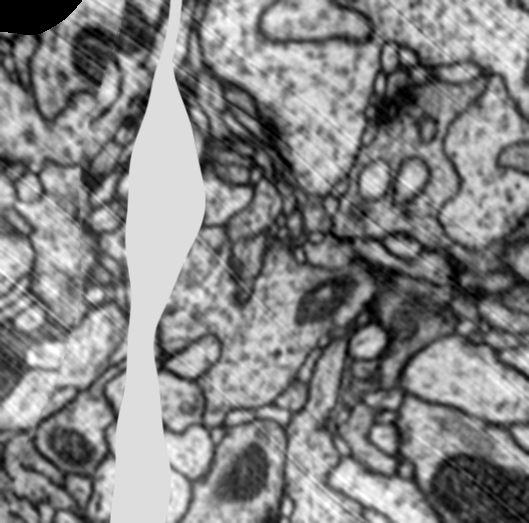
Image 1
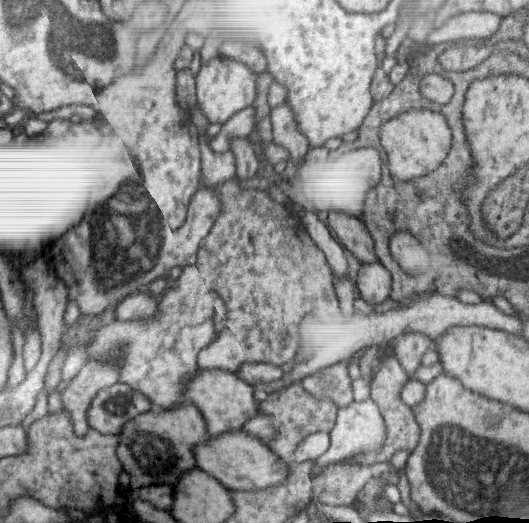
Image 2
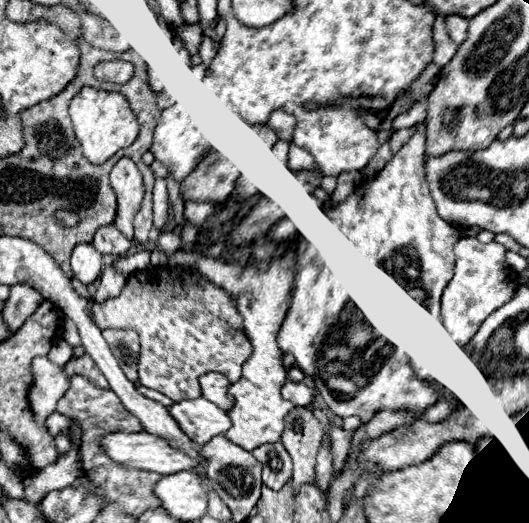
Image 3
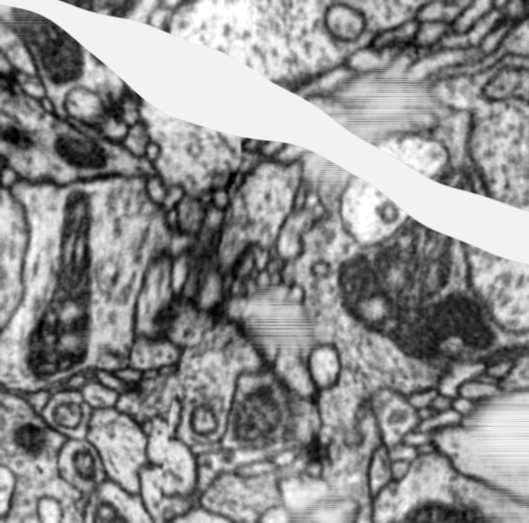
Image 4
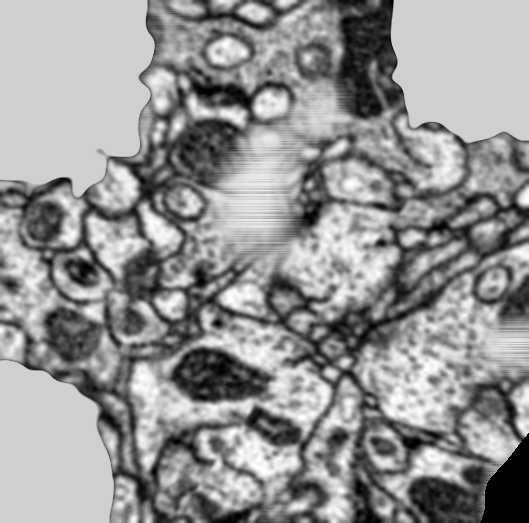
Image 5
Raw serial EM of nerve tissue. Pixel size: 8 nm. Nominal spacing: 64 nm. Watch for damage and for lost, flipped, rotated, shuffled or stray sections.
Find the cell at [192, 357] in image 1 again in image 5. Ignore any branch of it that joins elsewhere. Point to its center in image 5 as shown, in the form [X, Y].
[167, 238]

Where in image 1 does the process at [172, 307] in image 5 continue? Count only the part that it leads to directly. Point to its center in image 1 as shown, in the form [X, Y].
[49, 354]

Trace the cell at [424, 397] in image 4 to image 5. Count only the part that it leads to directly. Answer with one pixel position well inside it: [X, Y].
[287, 0]

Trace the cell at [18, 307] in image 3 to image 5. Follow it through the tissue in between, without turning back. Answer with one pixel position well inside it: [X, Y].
[187, 2]

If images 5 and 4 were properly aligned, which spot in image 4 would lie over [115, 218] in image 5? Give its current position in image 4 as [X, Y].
[148, 481]

